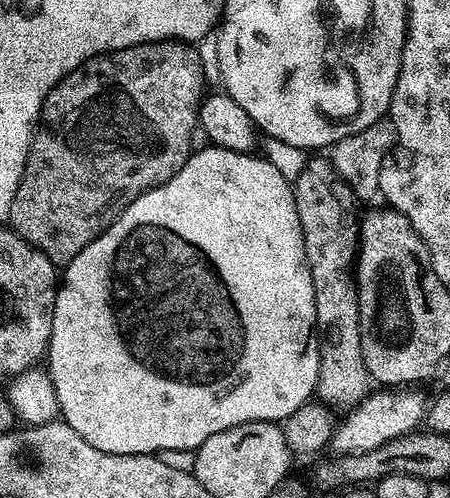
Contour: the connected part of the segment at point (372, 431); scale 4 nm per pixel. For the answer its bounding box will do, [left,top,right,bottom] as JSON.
[333,390,427,454]

